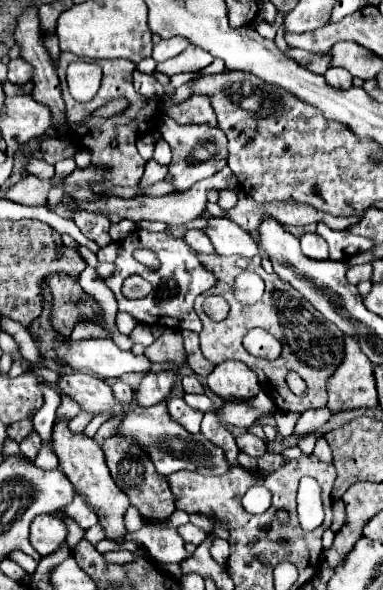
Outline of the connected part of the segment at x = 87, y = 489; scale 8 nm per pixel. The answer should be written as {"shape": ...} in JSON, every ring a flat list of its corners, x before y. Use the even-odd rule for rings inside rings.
{"shape":[[68,421,56,423,54,431,52,431,52,437,54,437,54,453,58,455,62,473,66,473,66,477,74,485,74,491,98,515,98,523,102,525,102,529,106,529,106,539,116,541,116,543,124,543,124,537,126,537,124,513,130,507,130,501,126,499,126,493,122,493,116,487,116,483,112,481,112,477,108,473,108,467,106,467,106,461,104,461,102,449,96,445,94,439,90,439,82,433,80,435,70,433]]}

